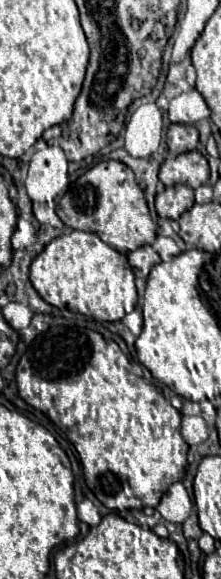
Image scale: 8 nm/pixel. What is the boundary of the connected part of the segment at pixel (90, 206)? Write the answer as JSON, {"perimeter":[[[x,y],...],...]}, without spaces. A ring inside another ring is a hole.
{"perimeter":[[[112,159],[100,161],[70,185],[60,199],[58,215],[66,227],[96,233],[106,245],[122,255],[128,255],[142,245],[152,245],[156,239],[156,223],[150,217],[144,191],[136,183],[132,169]]]}

